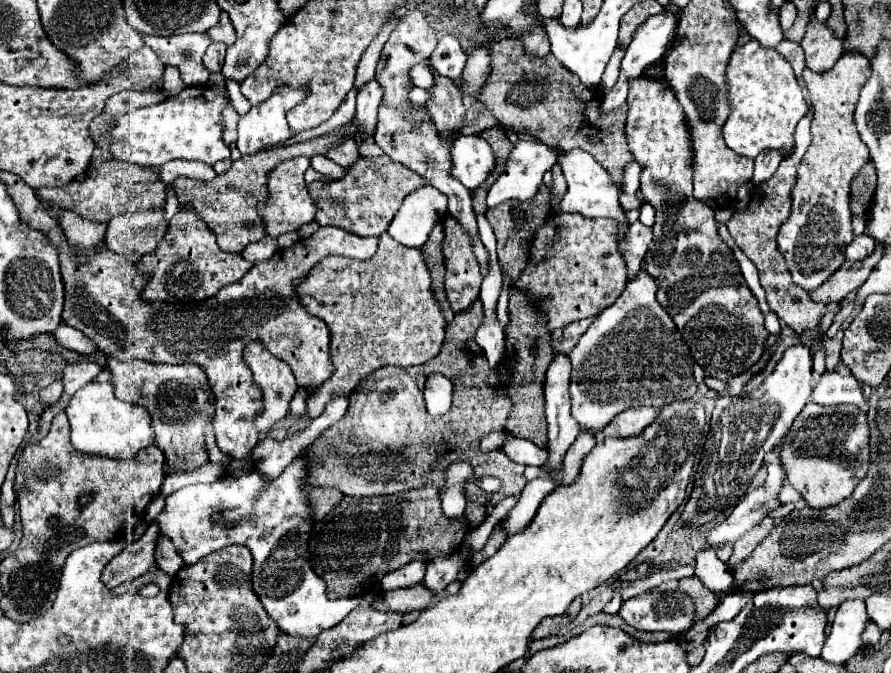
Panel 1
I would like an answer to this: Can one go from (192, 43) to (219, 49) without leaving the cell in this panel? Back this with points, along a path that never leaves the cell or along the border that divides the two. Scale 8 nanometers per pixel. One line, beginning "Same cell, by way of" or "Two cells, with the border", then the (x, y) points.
Two cells, with the border (210, 73), (203, 66), (202, 57), (205, 55), (207, 48), (212, 44), (212, 41)

